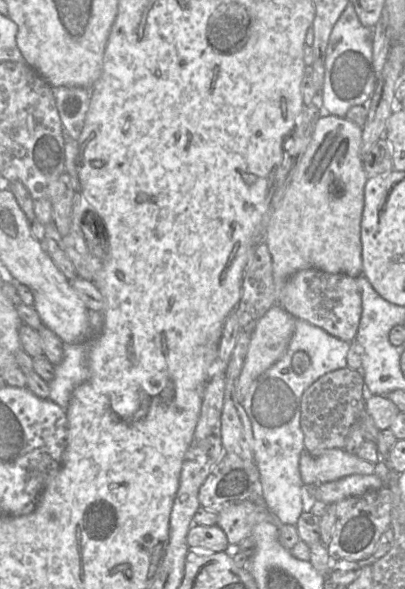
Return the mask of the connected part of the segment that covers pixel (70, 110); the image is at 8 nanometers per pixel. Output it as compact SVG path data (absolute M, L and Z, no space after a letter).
M75 86L51 88L64 130L77 141L89 109L89 89Z

